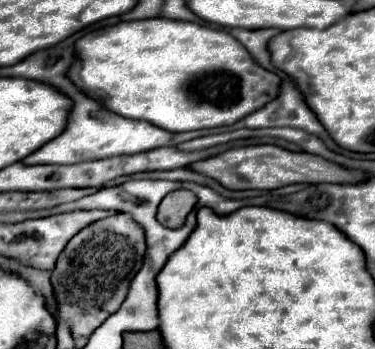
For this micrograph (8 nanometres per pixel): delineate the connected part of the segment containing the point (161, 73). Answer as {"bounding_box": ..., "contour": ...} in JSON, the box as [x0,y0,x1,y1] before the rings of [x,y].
{"bounding_box":[67,18,279,132],"contour":[[[167,18],[121,22],[87,32],[75,42],[75,62],[67,76],[85,96],[95,98],[107,110],[131,120],[145,120],[169,132],[231,126],[279,94],[279,78],[255,64],[249,52],[231,34],[195,22]]]}

